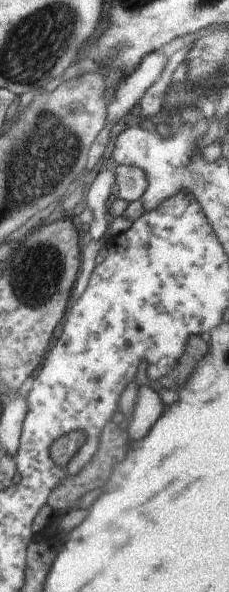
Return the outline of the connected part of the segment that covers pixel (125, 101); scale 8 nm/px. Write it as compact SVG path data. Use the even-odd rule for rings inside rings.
M160 49L150 53L133 69L133 72L120 81L113 99L107 105L107 124L121 128L121 121L133 107L141 101L145 91L157 81L166 68L168 59Z

